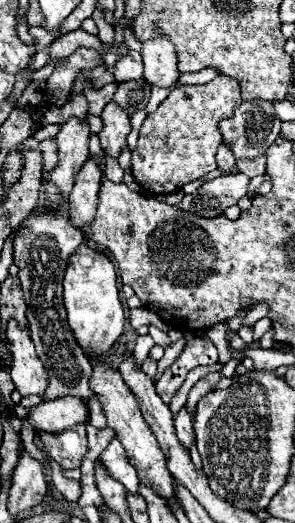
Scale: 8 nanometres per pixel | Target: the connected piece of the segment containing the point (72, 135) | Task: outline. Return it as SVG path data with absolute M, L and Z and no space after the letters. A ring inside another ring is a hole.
M70 117L58 137L58 157L60 163L54 171L46 173L46 179L52 181L54 185L58 185L64 193L64 197L68 197L68 193L74 187L74 175L78 173L78 169L84 165L84 161L90 157L88 155L88 143L90 143L90 127L86 117L78 119L78 117Z

